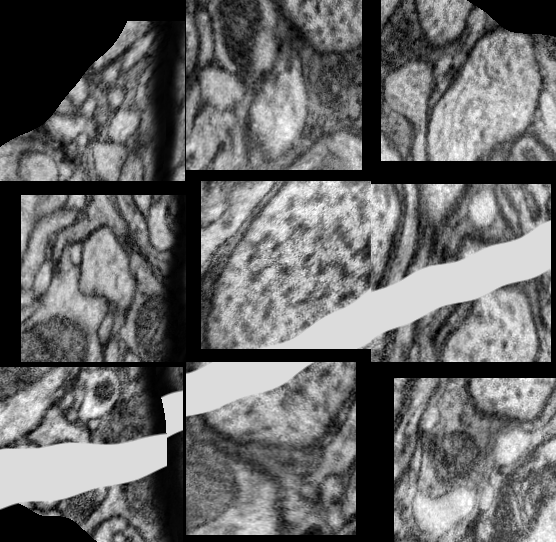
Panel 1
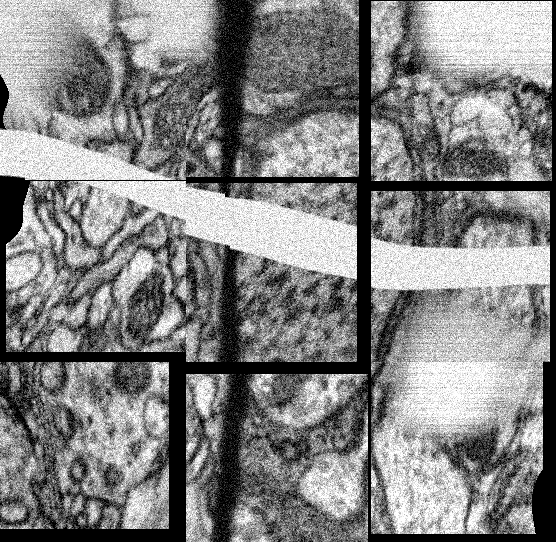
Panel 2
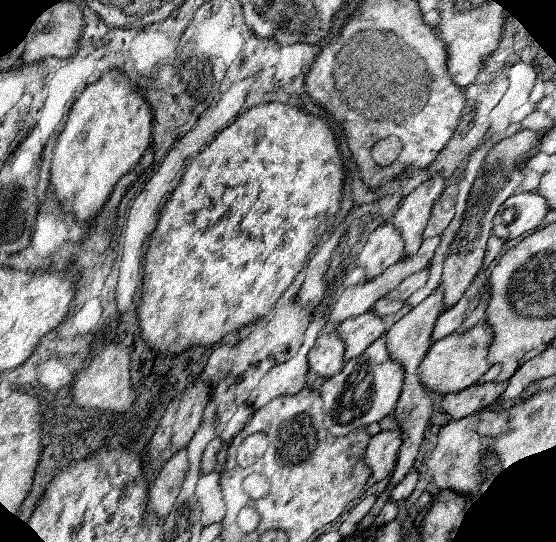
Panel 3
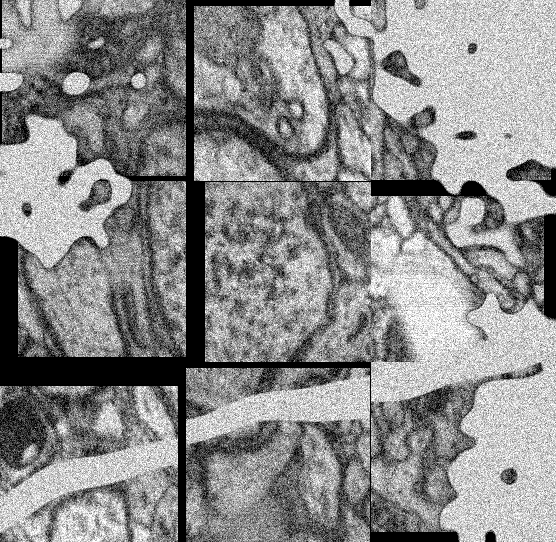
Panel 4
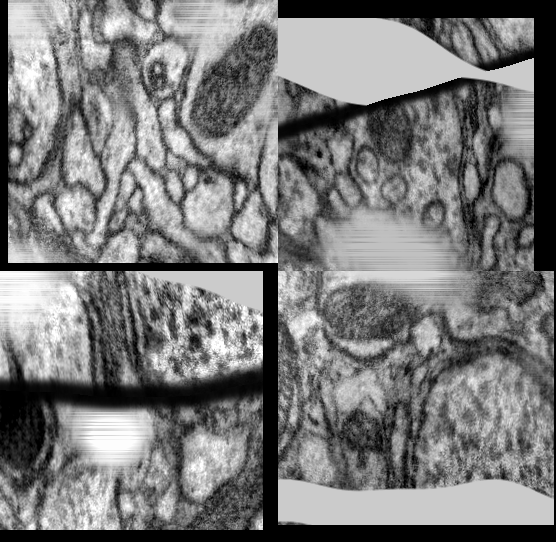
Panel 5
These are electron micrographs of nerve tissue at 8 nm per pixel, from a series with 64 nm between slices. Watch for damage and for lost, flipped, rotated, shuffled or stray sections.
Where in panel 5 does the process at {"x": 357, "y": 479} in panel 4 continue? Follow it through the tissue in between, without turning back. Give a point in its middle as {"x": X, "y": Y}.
{"x": 340, "y": 211}

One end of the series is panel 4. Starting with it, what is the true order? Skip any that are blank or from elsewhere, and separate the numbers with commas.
4, 5, 3, 2, 1

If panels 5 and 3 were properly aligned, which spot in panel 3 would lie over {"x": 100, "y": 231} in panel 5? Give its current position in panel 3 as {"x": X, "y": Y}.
{"x": 371, "y": 296}

